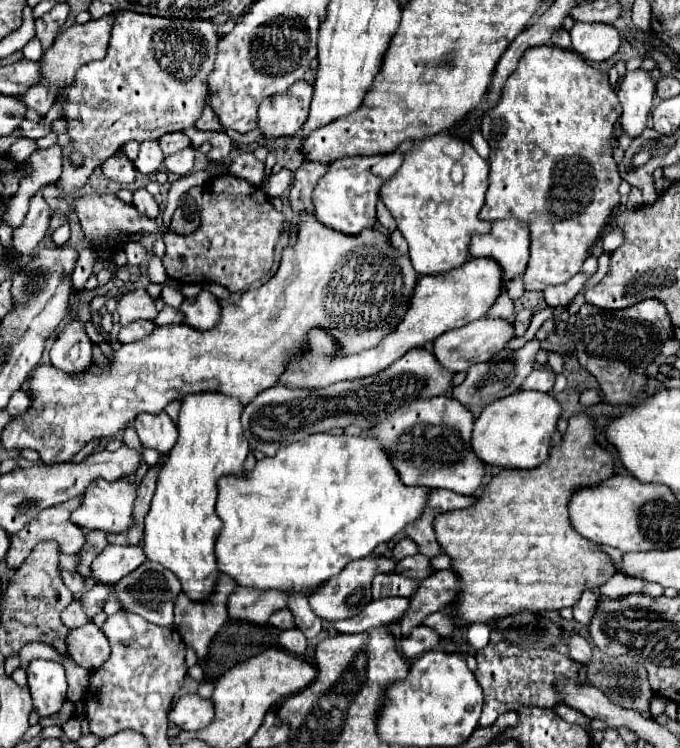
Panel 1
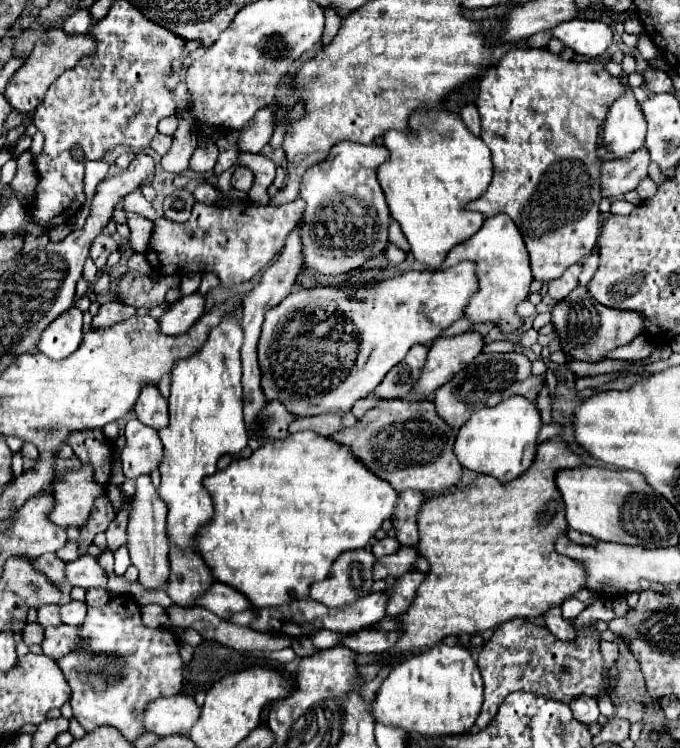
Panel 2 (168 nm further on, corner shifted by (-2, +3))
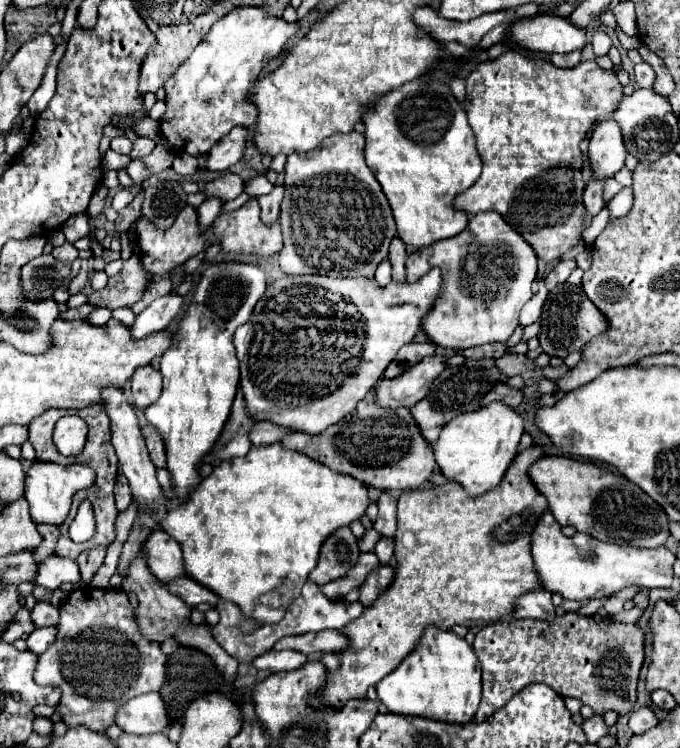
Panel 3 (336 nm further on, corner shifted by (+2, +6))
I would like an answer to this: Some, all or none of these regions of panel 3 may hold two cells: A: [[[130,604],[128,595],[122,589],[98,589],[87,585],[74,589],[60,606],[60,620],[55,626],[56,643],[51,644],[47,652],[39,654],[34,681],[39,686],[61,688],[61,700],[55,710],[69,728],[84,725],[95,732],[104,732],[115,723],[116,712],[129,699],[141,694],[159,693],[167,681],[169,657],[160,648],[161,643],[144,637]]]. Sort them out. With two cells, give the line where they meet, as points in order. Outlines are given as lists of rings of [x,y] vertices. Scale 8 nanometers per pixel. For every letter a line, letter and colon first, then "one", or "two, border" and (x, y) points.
A: one

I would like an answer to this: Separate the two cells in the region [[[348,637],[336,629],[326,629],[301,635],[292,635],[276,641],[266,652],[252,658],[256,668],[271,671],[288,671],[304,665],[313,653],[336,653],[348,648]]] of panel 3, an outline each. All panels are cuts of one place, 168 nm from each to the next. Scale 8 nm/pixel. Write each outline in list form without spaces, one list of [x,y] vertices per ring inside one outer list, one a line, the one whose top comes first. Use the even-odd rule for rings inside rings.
[[[326,629],[301,635],[292,635],[276,641],[276,650],[297,650],[302,654],[336,653],[348,648],[348,637],[336,629]]]
[[[272,647],[256,658],[252,658],[251,663],[256,668],[275,673],[301,667],[308,659],[308,655],[297,650],[276,650]]]

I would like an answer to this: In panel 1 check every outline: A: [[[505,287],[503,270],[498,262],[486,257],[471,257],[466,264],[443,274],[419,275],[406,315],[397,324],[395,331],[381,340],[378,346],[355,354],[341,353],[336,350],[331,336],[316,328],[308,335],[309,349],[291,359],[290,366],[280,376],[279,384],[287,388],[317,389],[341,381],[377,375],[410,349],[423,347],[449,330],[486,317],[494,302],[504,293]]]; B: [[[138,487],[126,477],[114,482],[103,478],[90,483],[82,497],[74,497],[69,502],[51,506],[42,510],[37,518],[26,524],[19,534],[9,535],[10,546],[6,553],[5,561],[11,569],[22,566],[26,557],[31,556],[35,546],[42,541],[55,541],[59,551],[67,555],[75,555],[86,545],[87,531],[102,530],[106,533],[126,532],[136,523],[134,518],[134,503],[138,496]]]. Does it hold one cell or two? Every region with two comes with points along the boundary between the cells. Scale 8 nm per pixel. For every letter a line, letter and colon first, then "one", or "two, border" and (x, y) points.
A: one
B: two, border (81, 497), (81, 503), (71, 513), (70, 519), (86, 531)

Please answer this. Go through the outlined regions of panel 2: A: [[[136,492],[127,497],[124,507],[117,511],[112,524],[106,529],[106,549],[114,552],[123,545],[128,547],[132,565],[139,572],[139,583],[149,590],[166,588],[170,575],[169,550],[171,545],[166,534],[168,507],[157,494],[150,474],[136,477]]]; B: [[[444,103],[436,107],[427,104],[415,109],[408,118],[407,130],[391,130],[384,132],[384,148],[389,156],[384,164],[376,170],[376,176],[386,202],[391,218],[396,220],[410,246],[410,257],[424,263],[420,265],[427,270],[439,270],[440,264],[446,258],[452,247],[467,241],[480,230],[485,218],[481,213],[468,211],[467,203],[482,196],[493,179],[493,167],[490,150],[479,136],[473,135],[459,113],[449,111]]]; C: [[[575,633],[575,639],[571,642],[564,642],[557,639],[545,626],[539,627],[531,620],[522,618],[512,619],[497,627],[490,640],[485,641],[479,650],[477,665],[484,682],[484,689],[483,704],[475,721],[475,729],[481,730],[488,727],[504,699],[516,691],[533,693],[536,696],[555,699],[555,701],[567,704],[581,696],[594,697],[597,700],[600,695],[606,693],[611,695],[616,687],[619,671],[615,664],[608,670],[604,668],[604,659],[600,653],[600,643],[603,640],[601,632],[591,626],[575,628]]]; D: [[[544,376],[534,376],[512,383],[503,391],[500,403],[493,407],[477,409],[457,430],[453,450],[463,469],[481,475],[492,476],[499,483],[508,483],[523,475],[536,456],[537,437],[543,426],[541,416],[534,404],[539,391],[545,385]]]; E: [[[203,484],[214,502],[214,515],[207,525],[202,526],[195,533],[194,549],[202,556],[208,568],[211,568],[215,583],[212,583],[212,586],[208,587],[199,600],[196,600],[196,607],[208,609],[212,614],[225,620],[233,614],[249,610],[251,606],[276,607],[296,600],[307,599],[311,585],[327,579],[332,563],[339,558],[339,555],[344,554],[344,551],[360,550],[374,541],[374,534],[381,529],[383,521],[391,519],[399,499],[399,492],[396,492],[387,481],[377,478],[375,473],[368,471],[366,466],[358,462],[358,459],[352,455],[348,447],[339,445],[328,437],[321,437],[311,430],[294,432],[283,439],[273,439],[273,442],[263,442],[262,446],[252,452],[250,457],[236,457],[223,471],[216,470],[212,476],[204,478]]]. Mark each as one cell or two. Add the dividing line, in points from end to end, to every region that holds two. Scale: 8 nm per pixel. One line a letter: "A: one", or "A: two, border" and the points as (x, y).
A: two, border (131, 498), (126, 526), (126, 545)
B: one
C: one
D: two, border (503, 398), (522, 394), (533, 402)
E: two, border (215, 582), (223, 582), (235, 588), (251, 605)

